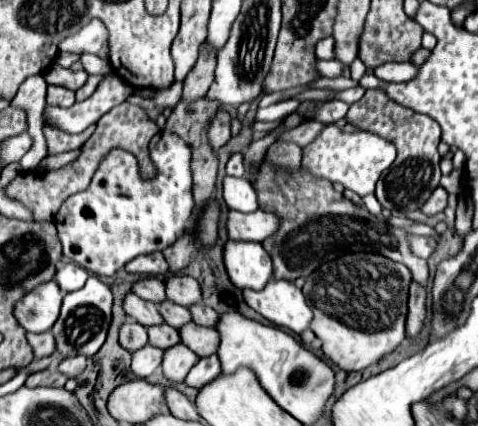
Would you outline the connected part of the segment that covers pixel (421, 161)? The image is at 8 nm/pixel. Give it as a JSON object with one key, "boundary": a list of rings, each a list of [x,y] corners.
{"boundary":[[[379,89],[365,91],[365,95],[349,107],[345,119],[349,125],[361,131],[363,129],[369,133],[373,131],[375,135],[391,141],[397,147],[397,159],[393,161],[393,167],[385,169],[381,173],[381,179],[377,181],[377,189],[375,189],[377,201],[385,209],[397,213],[419,209],[429,199],[431,191],[439,187],[439,179],[441,179],[441,171],[439,171],[441,157],[437,153],[437,145],[441,139],[439,125],[427,115],[397,105],[385,95],[385,91]]]}

